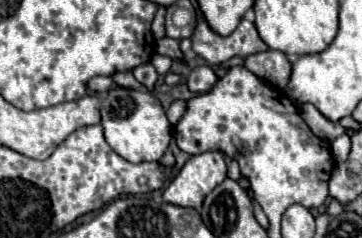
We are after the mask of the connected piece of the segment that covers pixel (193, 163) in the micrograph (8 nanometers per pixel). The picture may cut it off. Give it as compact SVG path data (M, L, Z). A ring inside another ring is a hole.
M218 152L192 156L164 190L164 202L200 210L204 198L226 178L226 162Z

